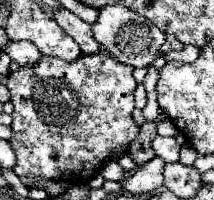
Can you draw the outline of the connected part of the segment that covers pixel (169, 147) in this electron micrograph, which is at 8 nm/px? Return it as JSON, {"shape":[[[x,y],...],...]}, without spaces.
{"shape":[[[157,135],[157,137],[153,137],[151,147],[165,161],[179,161],[179,149],[181,147],[175,141],[175,137],[161,137],[161,135]]]}

